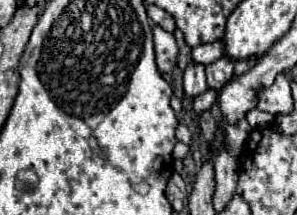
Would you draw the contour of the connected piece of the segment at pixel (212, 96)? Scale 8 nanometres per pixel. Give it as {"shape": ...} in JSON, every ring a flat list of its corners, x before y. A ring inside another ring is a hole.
{"shape":[[207,89,207,93,203,93,201,97,195,99,193,111,195,111,197,115,201,115,201,113,205,113,205,111,211,111,211,105,213,105,215,101,217,101,217,91,215,91,215,89]]}

